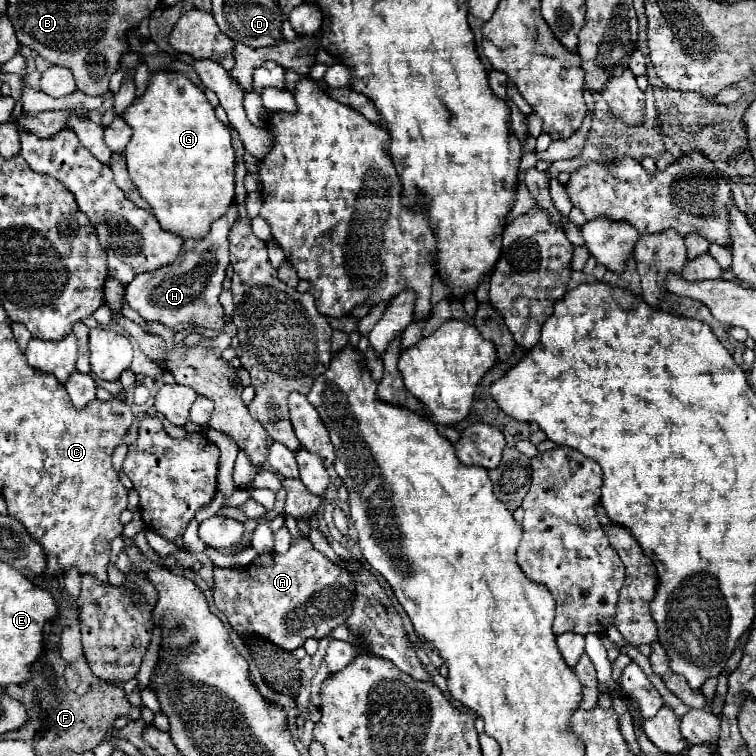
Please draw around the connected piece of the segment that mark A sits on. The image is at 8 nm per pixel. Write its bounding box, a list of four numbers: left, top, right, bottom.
[214,538,352,652]

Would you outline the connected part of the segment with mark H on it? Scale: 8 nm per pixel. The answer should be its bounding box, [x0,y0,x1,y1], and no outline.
[124,204,236,332]

